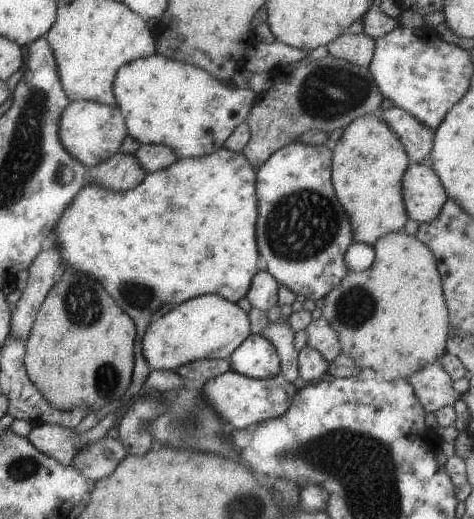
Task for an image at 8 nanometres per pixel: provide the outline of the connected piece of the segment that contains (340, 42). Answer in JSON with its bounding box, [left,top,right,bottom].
[326,32,375,67]

